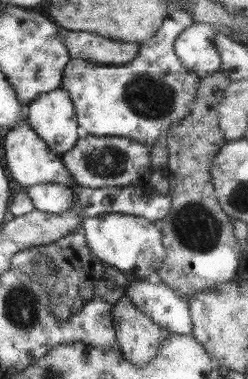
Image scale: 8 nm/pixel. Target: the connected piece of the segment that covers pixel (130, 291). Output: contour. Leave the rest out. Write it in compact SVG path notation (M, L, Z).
M131 277L125 296L136 309L140 309L140 313L148 316L160 328L166 328L171 334L192 332L188 299L182 298L166 284L156 279L142 282Z

